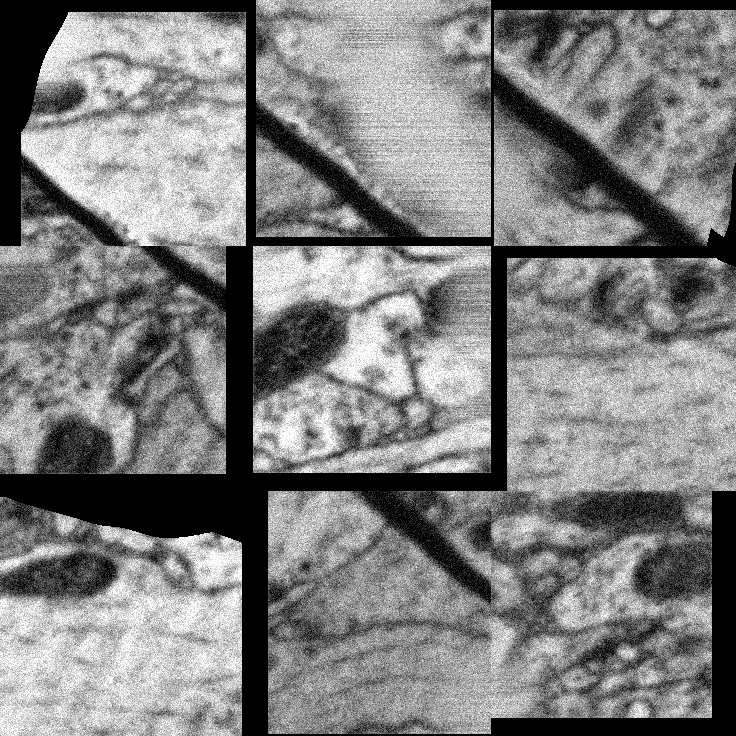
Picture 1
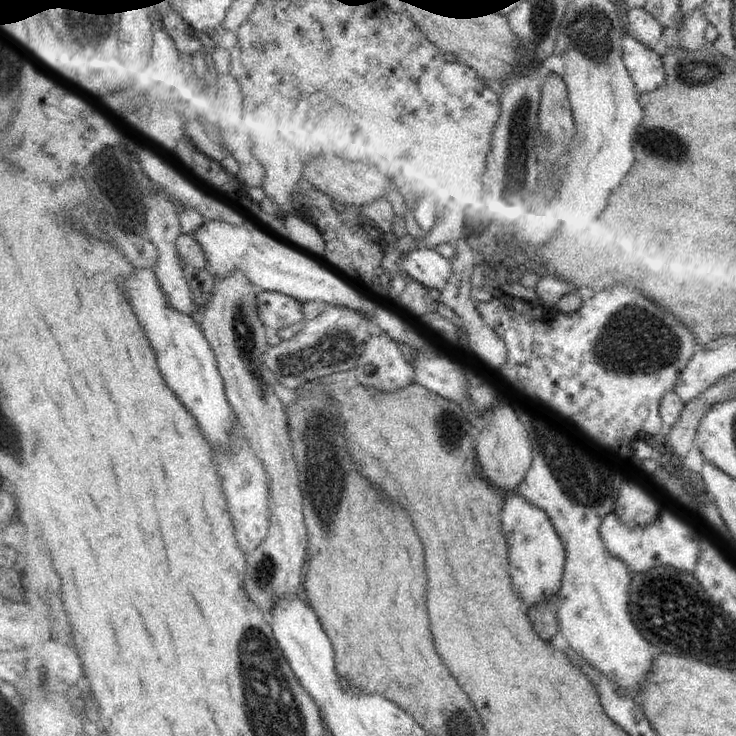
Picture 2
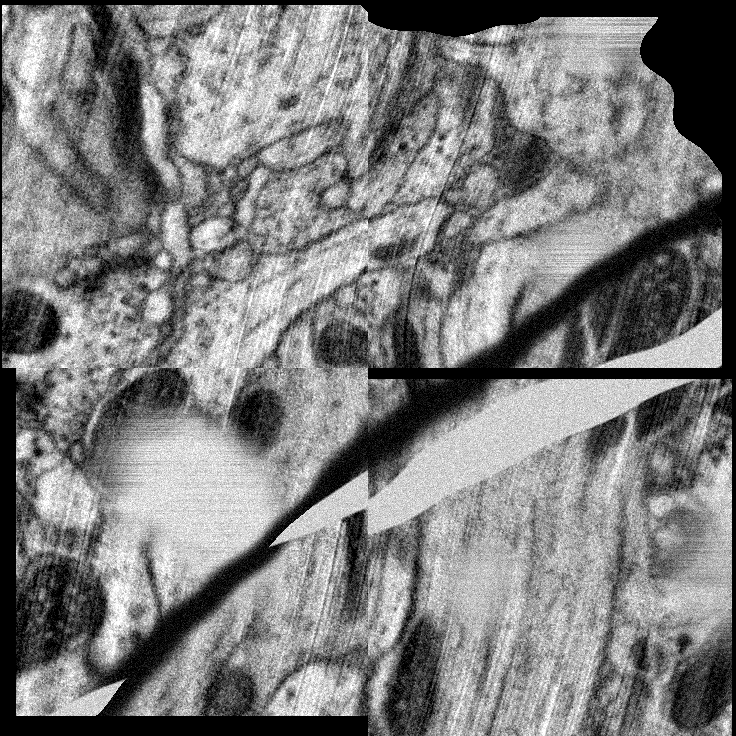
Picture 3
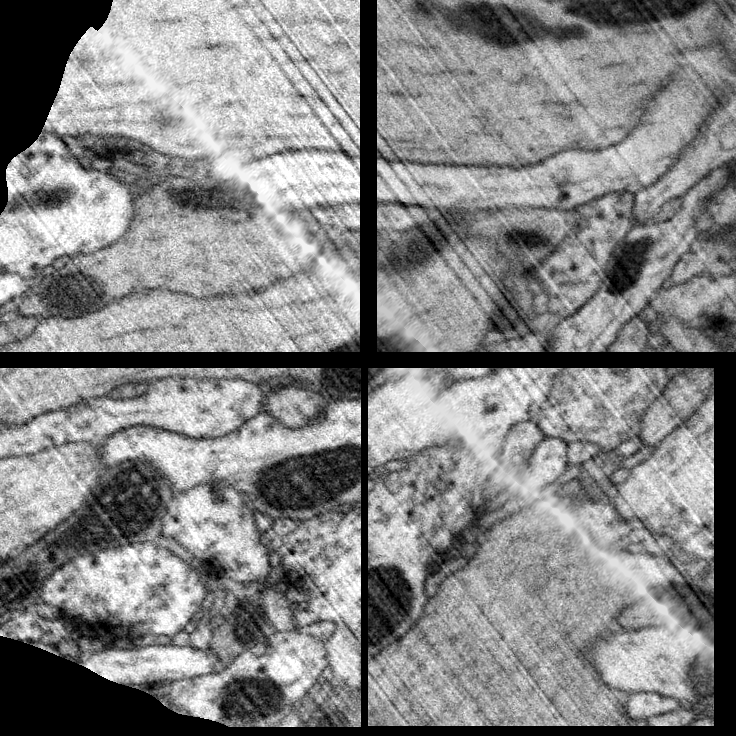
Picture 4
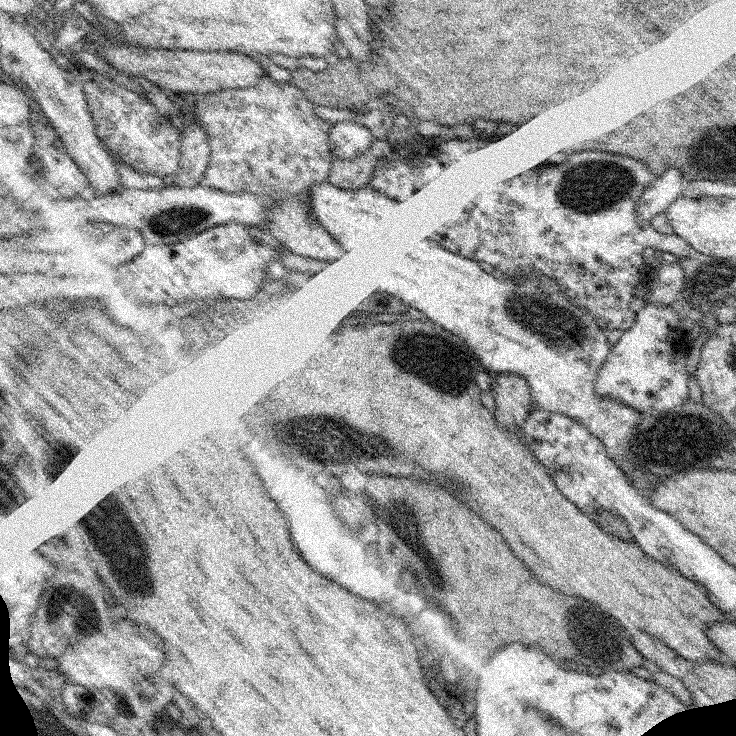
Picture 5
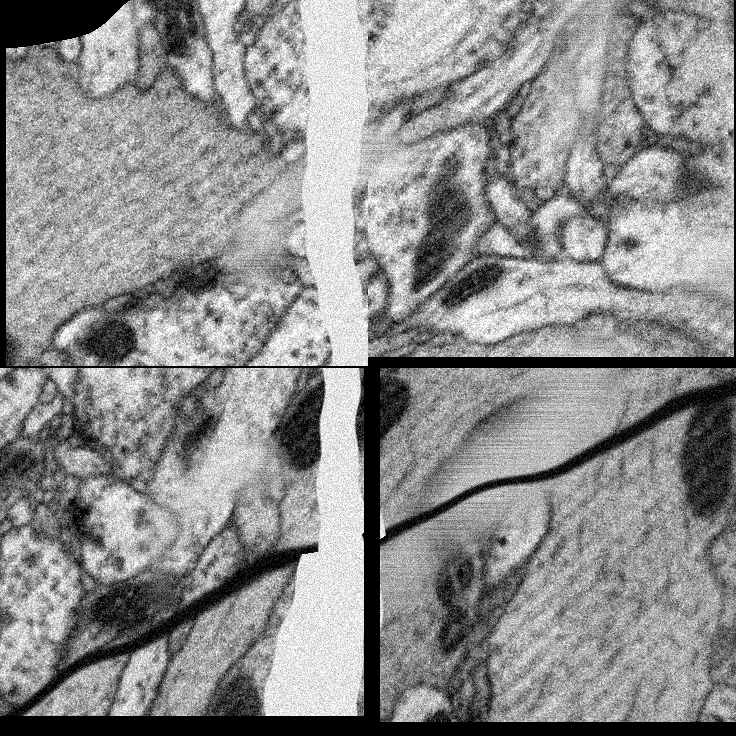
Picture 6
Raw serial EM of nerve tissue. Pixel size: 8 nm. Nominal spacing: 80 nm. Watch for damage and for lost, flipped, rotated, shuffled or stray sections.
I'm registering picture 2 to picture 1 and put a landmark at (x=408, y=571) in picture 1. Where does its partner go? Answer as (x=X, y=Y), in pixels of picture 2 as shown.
(x=389, y=646)

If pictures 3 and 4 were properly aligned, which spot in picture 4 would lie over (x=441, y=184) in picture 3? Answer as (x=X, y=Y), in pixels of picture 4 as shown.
(x=703, y=246)

